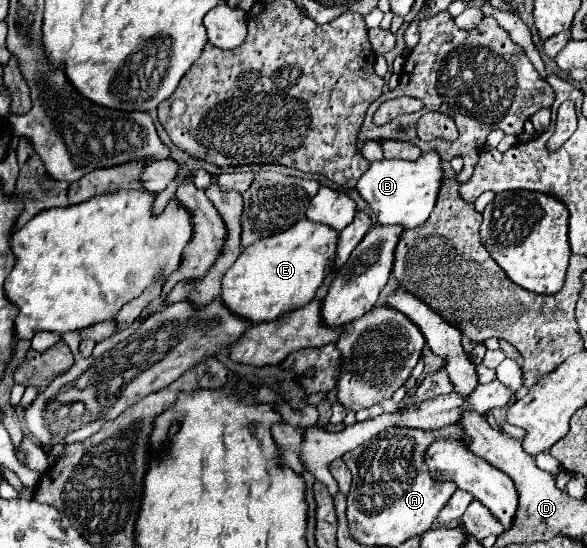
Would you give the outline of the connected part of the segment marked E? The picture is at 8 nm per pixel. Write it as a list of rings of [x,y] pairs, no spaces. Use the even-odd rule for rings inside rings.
[[[301,219],[293,229],[255,241],[237,257],[221,279],[221,301],[237,317],[255,323],[275,321],[283,313],[307,305],[331,273],[337,251],[337,231]]]

